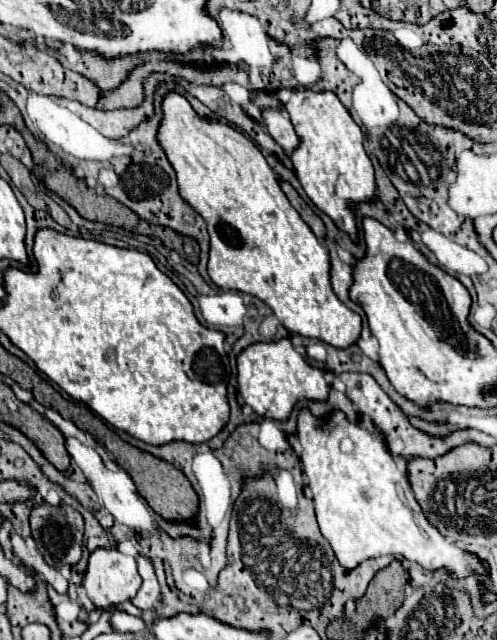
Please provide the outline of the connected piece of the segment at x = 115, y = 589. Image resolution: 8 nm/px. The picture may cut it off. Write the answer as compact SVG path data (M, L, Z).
M97 548L91 558L89 558L89 566L83 578L83 586L85 592L89 596L89 600L93 602L95 609L89 613L87 624L93 624L101 617L101 612L105 610L105 606L113 606L113 604L121 604L125 600L131 600L137 590L141 588L141 578L137 572L137 562L133 556L125 556L121 552L117 552L117 548Z

